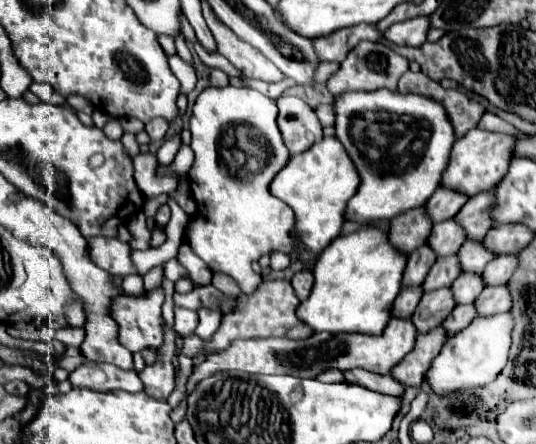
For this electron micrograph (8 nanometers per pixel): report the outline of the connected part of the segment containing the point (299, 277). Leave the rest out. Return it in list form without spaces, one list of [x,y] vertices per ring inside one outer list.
[[[300,270],[294,274],[292,278],[292,286],[296,290],[296,296],[300,300],[306,300],[310,296],[310,290],[312,290],[312,284],[314,284],[314,276],[310,270]]]

